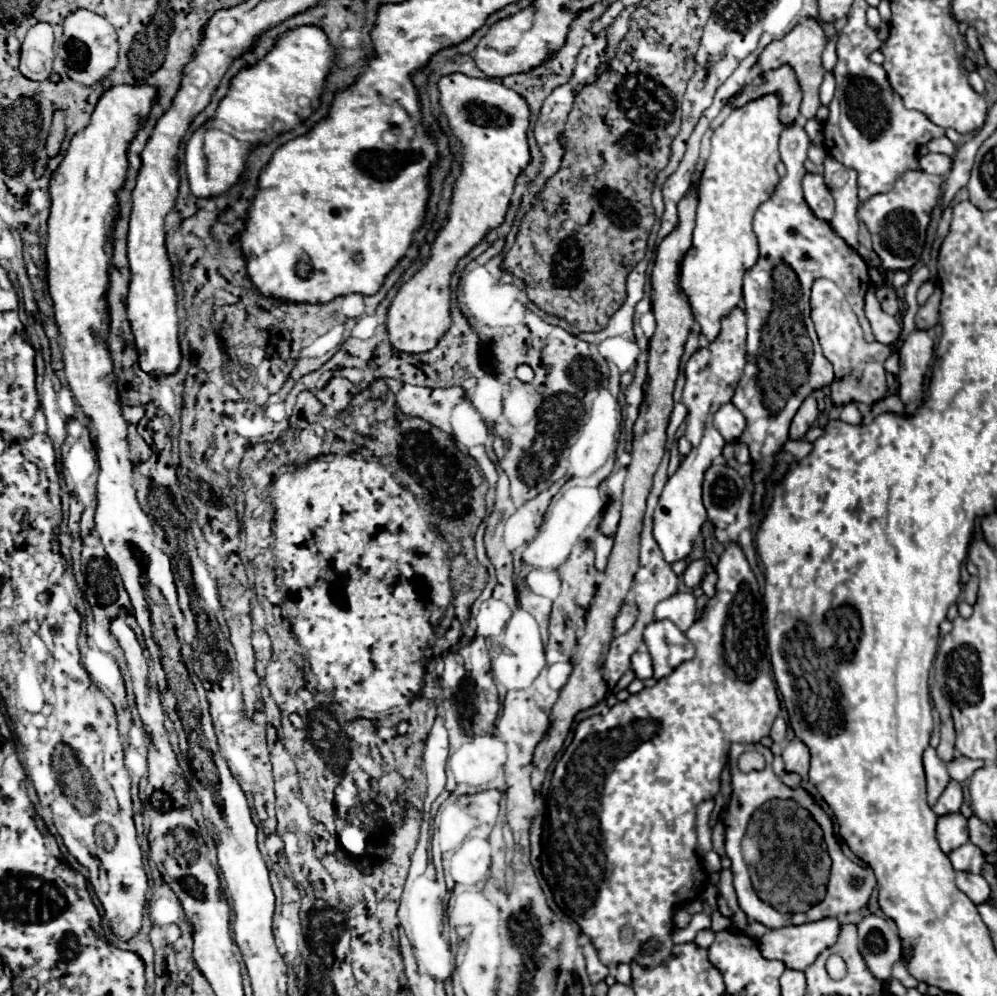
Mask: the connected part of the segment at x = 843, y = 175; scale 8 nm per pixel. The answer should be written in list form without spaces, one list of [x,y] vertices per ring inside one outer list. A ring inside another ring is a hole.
[[[828,156],[824,160],[824,180],[836,202],[836,212],[830,226],[848,246],[856,248],[858,246],[856,208],[860,204],[856,172],[852,168],[842,166],[832,156]]]

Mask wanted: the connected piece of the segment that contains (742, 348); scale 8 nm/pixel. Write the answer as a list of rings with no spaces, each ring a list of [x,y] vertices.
[[[734,308],[724,320],[720,320],[722,330],[714,342],[710,342],[704,350],[698,350],[686,364],[686,386],[682,394],[682,402],[688,408],[686,416],[686,440],[692,444],[690,454],[680,464],[678,472],[668,480],[660,502],[654,510],[654,538],[664,552],[666,562],[676,562],[686,558],[692,550],[692,542],[700,534],[702,524],[706,522],[706,508],[702,504],[702,482],[704,472],[714,464],[716,458],[722,456],[724,438],[712,426],[714,412],[732,400],[738,380],[742,376],[742,368],[746,364],[746,314],[742,308]]]

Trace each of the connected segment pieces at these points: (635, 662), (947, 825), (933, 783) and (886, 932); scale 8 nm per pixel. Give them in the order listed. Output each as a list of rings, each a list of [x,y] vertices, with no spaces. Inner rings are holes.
[[[638,650],[634,656],[632,656],[632,670],[636,672],[636,676],[640,680],[646,680],[646,678],[652,678],[654,670],[652,670],[652,658],[646,650]]]
[[[954,812],[948,816],[938,816],[936,838],[938,838],[942,852],[946,852],[946,854],[952,852],[954,848],[968,842],[968,820],[960,812]]]
[[[928,746],[924,752],[924,770],[928,780],[928,804],[934,806],[938,796],[944,792],[950,776],[948,776],[948,766],[938,758],[932,746]]]
[[[866,916],[858,924],[858,948],[864,956],[868,970],[878,980],[888,980],[892,966],[902,958],[902,944],[898,946],[898,936],[884,918]]]

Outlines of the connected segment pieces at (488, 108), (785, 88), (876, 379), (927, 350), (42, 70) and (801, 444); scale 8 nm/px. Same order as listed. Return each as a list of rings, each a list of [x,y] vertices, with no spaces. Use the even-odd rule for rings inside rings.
[[[466,74],[442,76],[438,80],[438,90],[440,90],[442,114],[446,116],[452,134],[460,140],[462,172],[452,186],[448,218],[432,242],[430,258],[406,284],[400,286],[396,298],[392,300],[392,304],[388,308],[388,318],[386,318],[388,340],[390,340],[392,348],[396,348],[400,352],[408,352],[408,354],[432,350],[438,344],[438,340],[442,338],[442,334],[450,328],[450,278],[452,278],[454,266],[458,264],[458,260],[464,254],[468,254],[484,238],[484,234],[488,230],[492,230],[504,222],[504,216],[506,216],[506,210],[510,204],[510,196],[514,190],[514,180],[530,160],[530,150],[528,150],[528,140],[526,140],[530,110],[528,110],[526,100],[520,94],[502,86],[498,80],[470,78]]]
[[[780,66],[776,70],[768,70],[766,74],[762,74],[760,78],[756,78],[750,86],[746,86],[746,90],[736,98],[734,106],[744,106],[750,100],[762,98],[766,94],[778,94],[782,100],[780,106],[780,122],[784,126],[792,124],[798,116],[800,110],[800,88],[794,76],[794,70],[790,66]]]
[[[816,280],[812,286],[810,296],[810,316],[814,320],[824,356],[834,366],[834,382],[832,382],[832,402],[834,404],[850,404],[850,402],[864,402],[874,404],[884,398],[886,394],[886,372],[884,372],[884,360],[890,356],[890,346],[884,346],[880,342],[868,344],[862,336],[862,328],[846,302],[846,296],[842,290],[830,282],[830,280]]]
[[[914,330],[900,350],[900,398],[908,414],[914,412],[922,400],[922,382],[932,360],[932,348],[934,342],[928,332]]]
[[[36,22],[22,42],[20,72],[30,80],[46,80],[52,70],[54,30],[48,22]]]
[[[788,439],[783,445],[783,451],[790,452],[798,460],[806,457],[813,448],[813,444],[807,441],[794,441]]]

